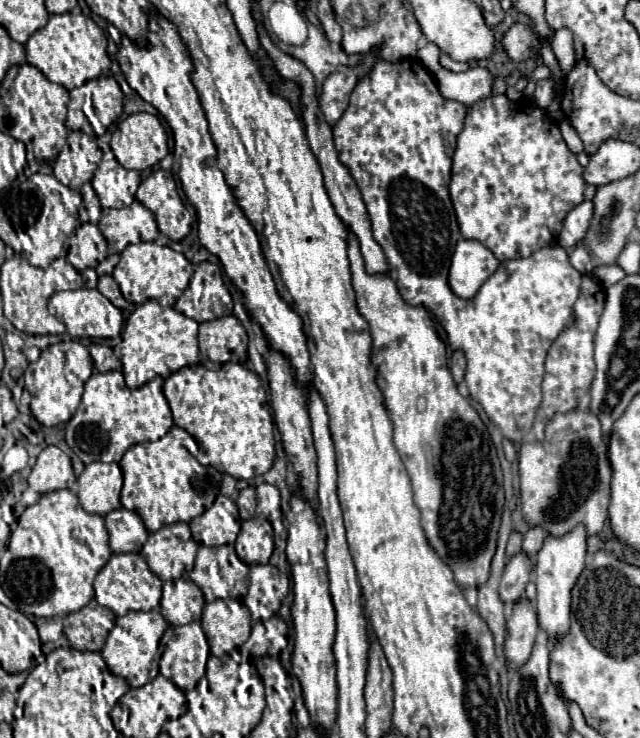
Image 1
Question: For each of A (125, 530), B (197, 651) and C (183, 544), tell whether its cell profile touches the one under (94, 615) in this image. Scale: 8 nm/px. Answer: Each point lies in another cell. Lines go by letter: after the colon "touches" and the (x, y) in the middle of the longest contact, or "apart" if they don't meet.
A: apart
B: apart
C: apart

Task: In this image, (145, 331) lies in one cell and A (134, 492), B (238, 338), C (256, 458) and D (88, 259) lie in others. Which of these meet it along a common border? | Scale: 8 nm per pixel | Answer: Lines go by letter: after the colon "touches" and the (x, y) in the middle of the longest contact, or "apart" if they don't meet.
A: apart
B: touches (197, 336)
C: touches (182, 368)
D: apart

